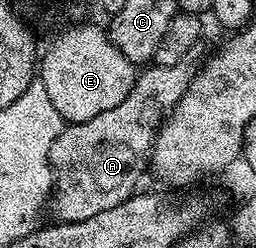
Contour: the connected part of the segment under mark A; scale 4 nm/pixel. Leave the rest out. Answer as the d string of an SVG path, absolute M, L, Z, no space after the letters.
M199 50L186 53L186 57L178 61L178 65L145 66L137 74L135 87L120 104L85 123L65 126L64 132L54 141L48 158L54 176L54 194L50 203L53 208L56 206L55 218L59 222L81 223L98 213L106 213L106 209L114 209L114 205L122 205L122 201L131 199L137 194L139 187L136 186L144 175L144 167L146 171L146 164L149 162L152 146L156 144L156 133L160 129L160 124L164 122L169 110L178 105L178 101L192 83L201 62L200 54Z

